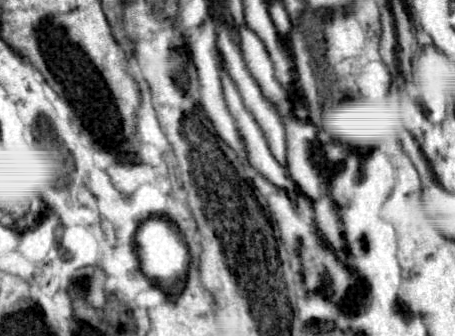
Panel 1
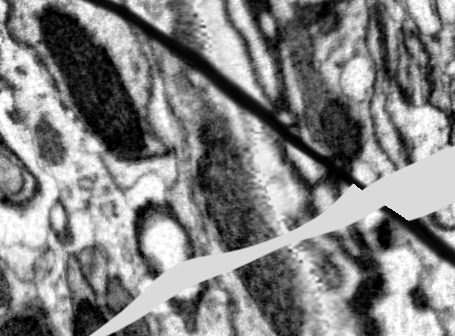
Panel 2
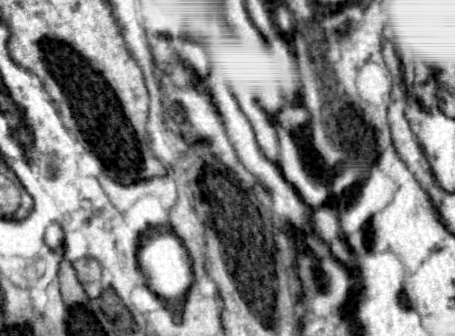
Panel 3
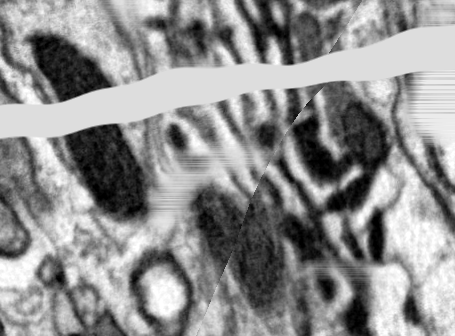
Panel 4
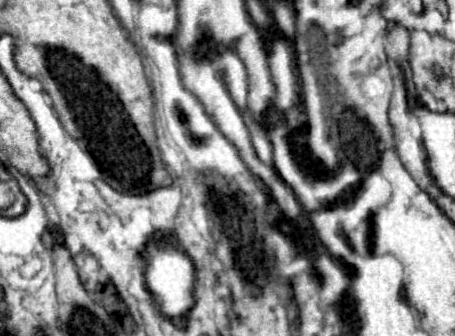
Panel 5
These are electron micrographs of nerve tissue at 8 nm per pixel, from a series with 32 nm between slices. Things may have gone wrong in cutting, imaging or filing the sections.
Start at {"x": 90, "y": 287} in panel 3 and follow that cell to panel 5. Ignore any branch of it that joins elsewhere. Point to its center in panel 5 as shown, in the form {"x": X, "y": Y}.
{"x": 89, "y": 267}

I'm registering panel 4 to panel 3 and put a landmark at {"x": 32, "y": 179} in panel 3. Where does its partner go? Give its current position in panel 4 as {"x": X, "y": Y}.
{"x": 29, "y": 214}

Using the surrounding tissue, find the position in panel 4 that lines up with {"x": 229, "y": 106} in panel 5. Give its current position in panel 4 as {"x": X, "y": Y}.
{"x": 225, "y": 127}

